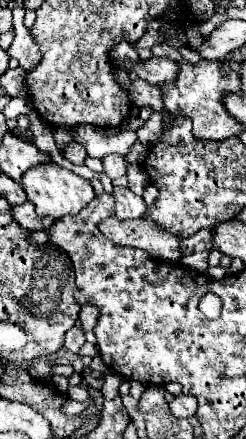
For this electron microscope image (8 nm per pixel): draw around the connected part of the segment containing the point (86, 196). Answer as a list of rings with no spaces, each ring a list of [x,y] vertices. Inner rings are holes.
[[[42,164],[42,166],[32,168],[30,172],[26,172],[22,176],[22,186],[24,186],[28,200],[36,206],[36,214],[52,216],[54,220],[58,220],[62,216],[76,216],[96,196],[94,188],[88,180],[84,180],[78,174],[74,174],[66,168],[60,168],[56,164]]]

